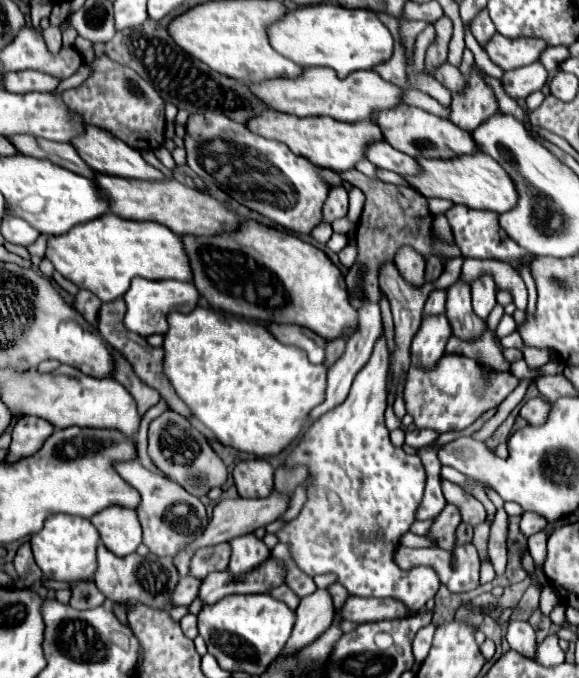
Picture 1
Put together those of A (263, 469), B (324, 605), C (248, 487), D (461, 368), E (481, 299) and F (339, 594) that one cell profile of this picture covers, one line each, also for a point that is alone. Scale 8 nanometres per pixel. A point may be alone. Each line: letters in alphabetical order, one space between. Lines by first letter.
A C
B
D
E
F

